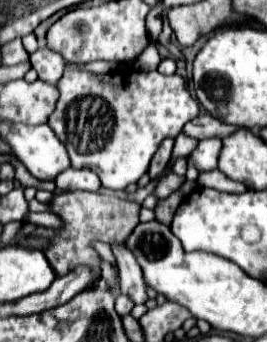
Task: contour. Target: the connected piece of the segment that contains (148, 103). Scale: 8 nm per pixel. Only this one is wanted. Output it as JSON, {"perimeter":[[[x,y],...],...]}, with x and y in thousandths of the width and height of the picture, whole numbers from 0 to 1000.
{"perimeter":[[[255,196],[217,237],[225,289],[210,307],[210,325],[187,336],[180,365],[210,389],[210,401],[240,418],[270,488],[285,494],[337,494],[352,500],[382,547],[397,553],[464,553],[487,535],[509,535],[562,482],[569,453],[599,430],[607,406],[659,401],[682,371],[749,336],[749,307],[719,289],[719,278],[697,260],[697,237],[674,219],[607,219],[592,208],[532,213],[509,202],[442,202],[427,213],[397,219],[352,219],[300,208],[285,196]]]}

